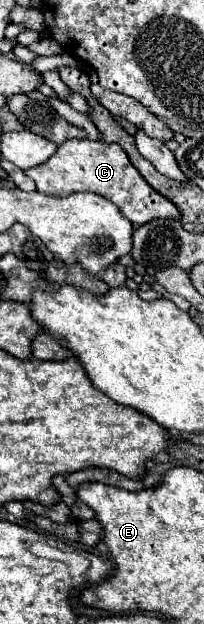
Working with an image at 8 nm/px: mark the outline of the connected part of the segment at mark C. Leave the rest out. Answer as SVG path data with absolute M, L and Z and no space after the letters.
M70 139L64 141L52 159L42 163L40 167L32 167L24 171L30 179L34 179L36 189L44 195L52 197L66 197L78 191L96 193L100 197L106 197L114 205L118 205L120 213L134 223L134 227L144 225L152 219L178 219L180 211L174 203L170 203L166 197L156 193L144 177L136 171L136 167L130 163L128 155L120 145L116 143L102 143L102 141L90 141L90 139Z

